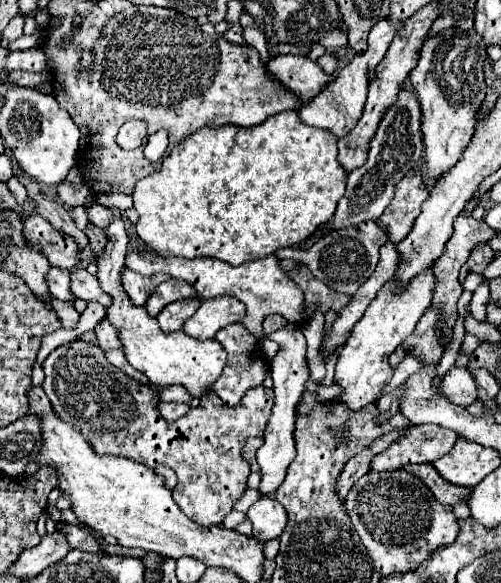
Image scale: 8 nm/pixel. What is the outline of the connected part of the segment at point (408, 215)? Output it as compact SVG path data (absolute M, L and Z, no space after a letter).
M405 176L397 184L395 198L381 216L381 224L387 226L391 242L397 244L409 234L415 218L421 212L421 204L427 198L429 198L429 190L421 176Z

